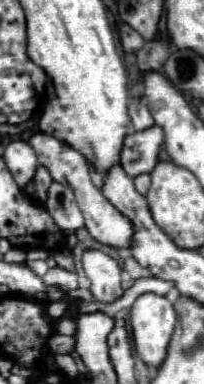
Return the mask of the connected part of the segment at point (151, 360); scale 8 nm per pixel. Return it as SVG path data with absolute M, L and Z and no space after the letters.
M144 293L134 301L130 325L136 355L144 363L152 367L160 365L160 361L166 357L166 347L172 337L174 323L176 313L166 297L156 293Z

